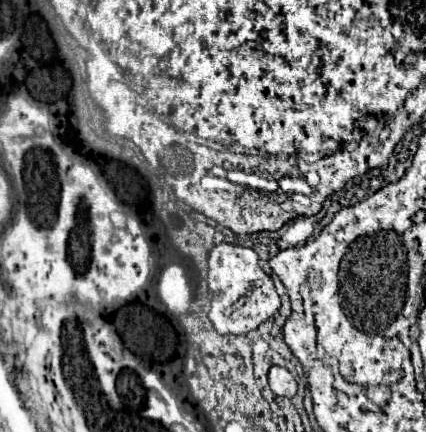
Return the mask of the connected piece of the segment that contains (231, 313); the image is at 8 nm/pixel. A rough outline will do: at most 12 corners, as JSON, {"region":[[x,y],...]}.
{"region":[[252,249],[208,257],[208,319],[244,335],[280,309]]}

